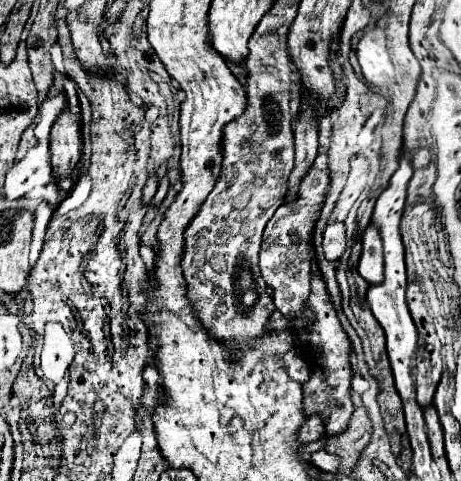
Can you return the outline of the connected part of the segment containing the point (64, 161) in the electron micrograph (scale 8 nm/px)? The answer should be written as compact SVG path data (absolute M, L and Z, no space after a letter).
M66 104L50 132L54 180L66 178L80 160L80 122L74 122L74 116L72 106Z

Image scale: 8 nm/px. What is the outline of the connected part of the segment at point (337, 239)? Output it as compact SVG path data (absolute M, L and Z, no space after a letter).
M342 222L330 224L324 230L324 256L328 260L338 260L346 250L346 226Z

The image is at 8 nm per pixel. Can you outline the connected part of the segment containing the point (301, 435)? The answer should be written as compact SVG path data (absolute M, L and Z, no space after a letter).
M310 418L298 430L298 440L300 442L314 442L314 440L318 440L318 436L322 436L322 422L318 418Z

